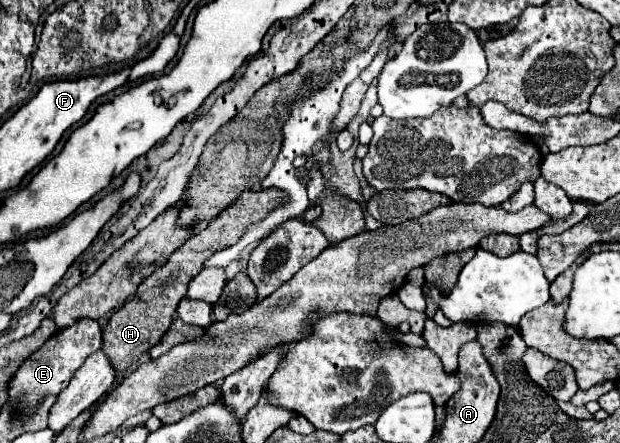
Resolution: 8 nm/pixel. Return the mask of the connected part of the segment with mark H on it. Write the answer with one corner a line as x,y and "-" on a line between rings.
277,187
259,189
259,191
257,189
245,191
233,205
229,205
215,219
211,219
199,233
193,235
193,239
189,239
185,245
181,245
169,257
169,261
163,267
159,267
155,273
151,273
139,285
139,289
135,293
135,299
127,301
121,309
117,309
109,317
107,327
103,329
101,351
109,357
111,367
115,369
115,379
119,379
133,363
139,361
139,357
143,353
147,353
153,345
159,343
159,339
165,335
171,321
175,319
177,305
185,297
185,291
187,291
187,285
189,285
191,277
195,277
203,269
203,263
213,253
235,245
243,237
243,233
249,229
249,225
255,225
255,223
263,221
285,199
287,199
285,191
281,191

